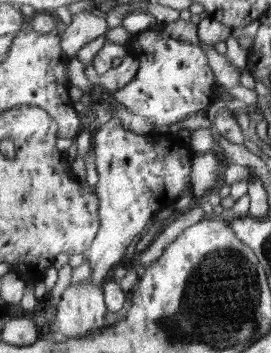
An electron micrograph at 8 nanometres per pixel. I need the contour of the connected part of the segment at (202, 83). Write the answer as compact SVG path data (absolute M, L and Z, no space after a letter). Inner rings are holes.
M208 17L200 19L197 24L198 45L166 36L163 27L164 24L156 22L148 30L131 35L128 51L141 62L141 67L132 82L111 94L133 114L145 116L153 126L170 126L180 122L188 114L204 110L214 101L216 82L201 45L212 47L230 36L229 26Z

